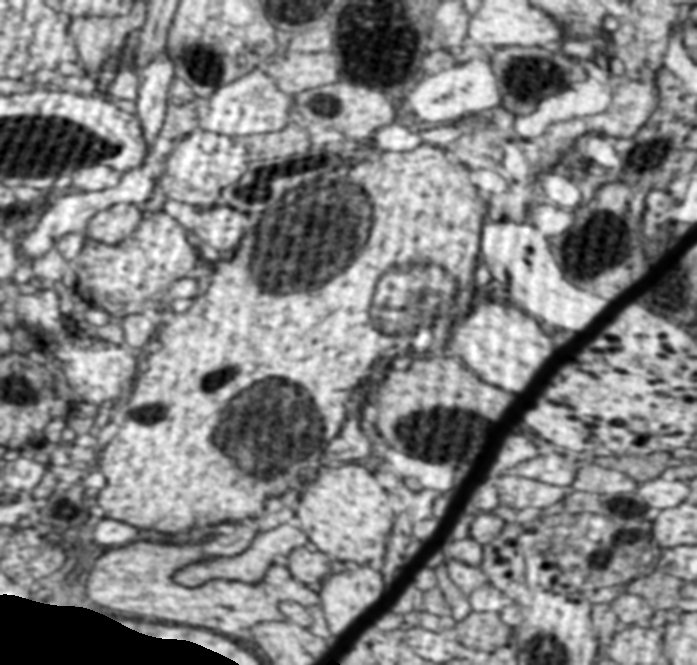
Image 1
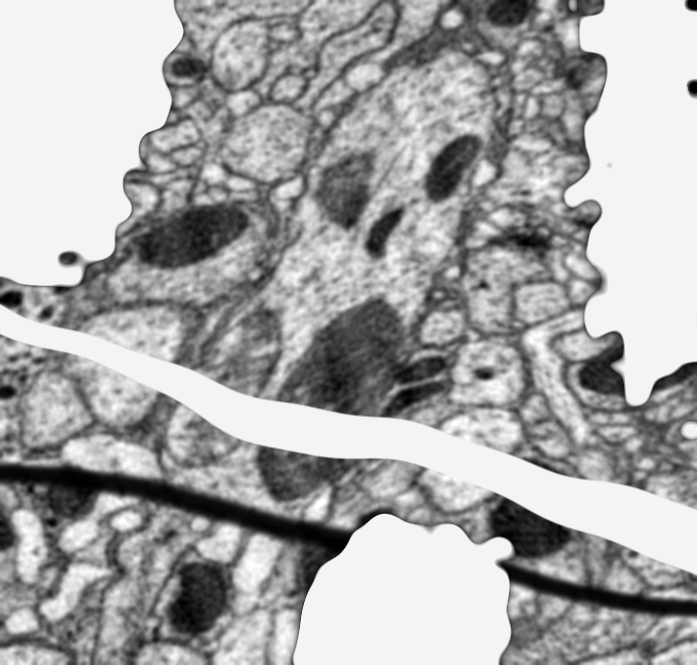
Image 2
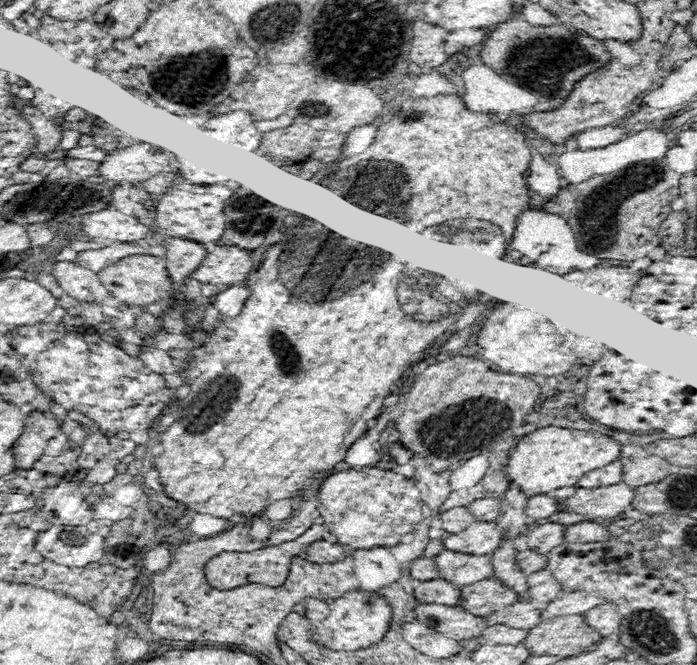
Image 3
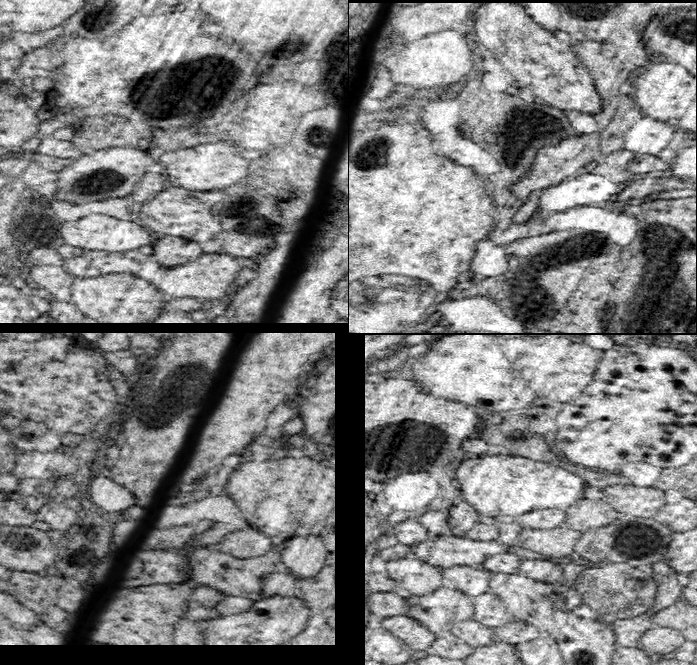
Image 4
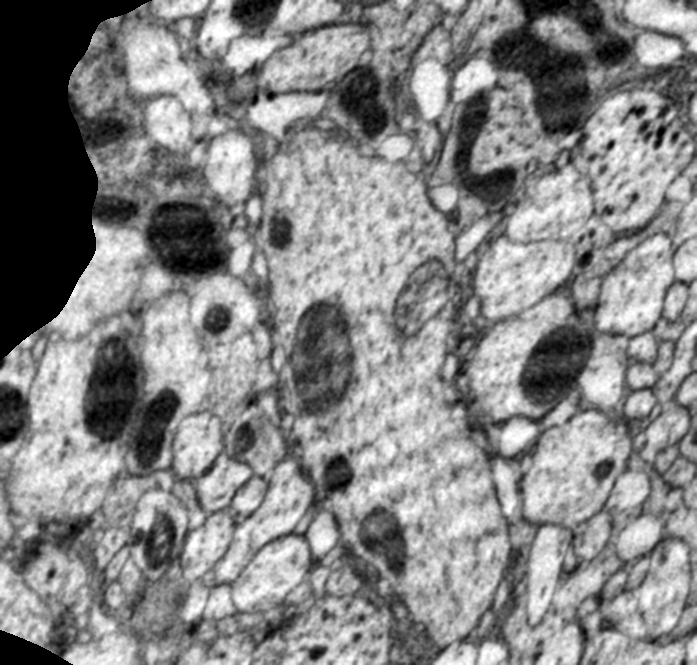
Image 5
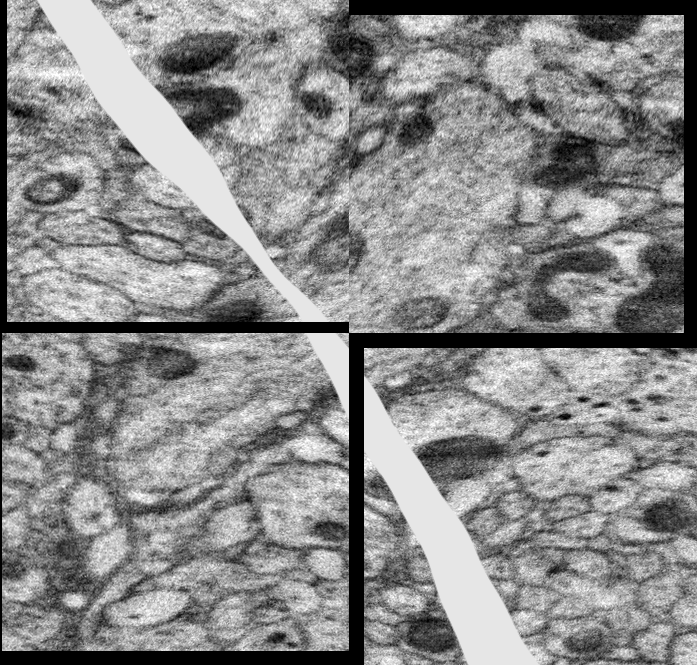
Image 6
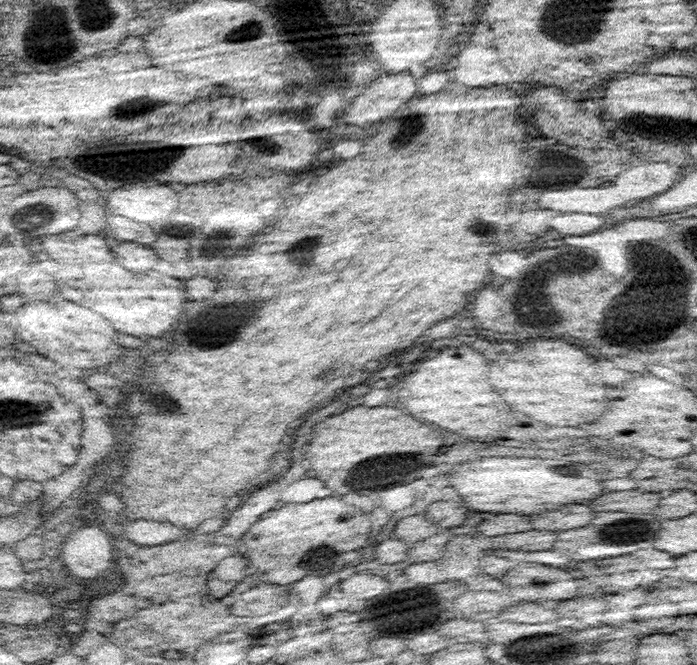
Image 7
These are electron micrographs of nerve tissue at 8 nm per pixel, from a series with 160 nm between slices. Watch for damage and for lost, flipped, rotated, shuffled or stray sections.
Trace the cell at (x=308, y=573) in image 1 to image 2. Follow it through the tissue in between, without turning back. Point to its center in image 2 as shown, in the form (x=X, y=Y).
(x=288, y=87)

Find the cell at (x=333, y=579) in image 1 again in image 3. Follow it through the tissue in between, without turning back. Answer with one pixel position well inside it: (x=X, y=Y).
(x=355, y=622)

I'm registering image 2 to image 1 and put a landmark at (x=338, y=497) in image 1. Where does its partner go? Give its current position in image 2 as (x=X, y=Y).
(x=275, y=146)

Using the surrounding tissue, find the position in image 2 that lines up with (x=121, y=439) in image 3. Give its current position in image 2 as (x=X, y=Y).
(x=531, y=125)

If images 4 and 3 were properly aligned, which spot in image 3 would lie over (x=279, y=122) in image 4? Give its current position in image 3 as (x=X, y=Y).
(x=272, y=97)

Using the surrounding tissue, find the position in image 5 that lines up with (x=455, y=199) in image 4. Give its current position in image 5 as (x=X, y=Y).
(x=367, y=202)

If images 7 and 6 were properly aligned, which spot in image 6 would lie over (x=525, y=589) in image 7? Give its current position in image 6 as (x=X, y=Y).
(x=577, y=583)

